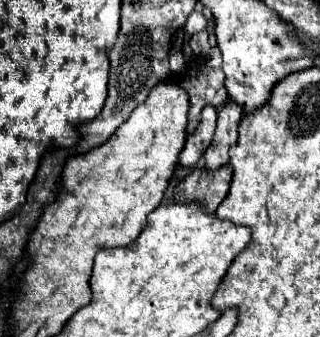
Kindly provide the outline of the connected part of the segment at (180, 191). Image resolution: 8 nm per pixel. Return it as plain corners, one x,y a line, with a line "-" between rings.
223,165
217,171
195,169
175,187
175,201
183,203
197,199
207,205
207,211
215,211
229,191
231,175
233,171
229,165

